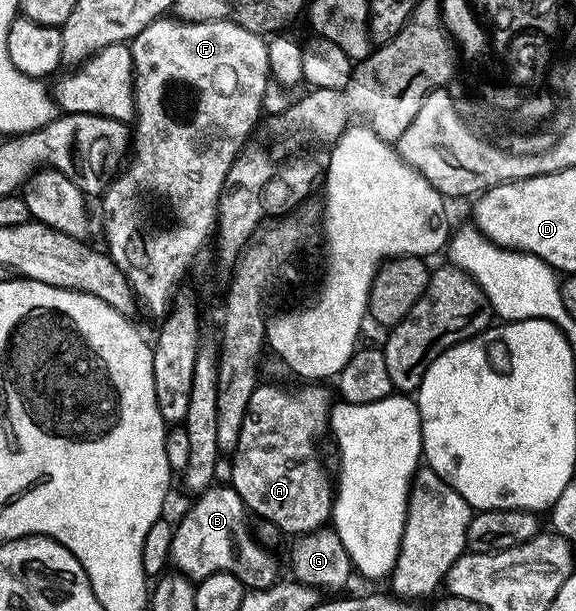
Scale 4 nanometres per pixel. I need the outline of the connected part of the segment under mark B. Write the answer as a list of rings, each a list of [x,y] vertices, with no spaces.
[[[211,485],[195,499],[198,500],[174,527],[170,557],[177,570],[191,581],[227,571],[252,591],[262,591],[279,582],[278,563],[270,552],[273,550],[263,546],[253,530],[250,532],[250,523],[246,520],[248,508],[232,485]]]

